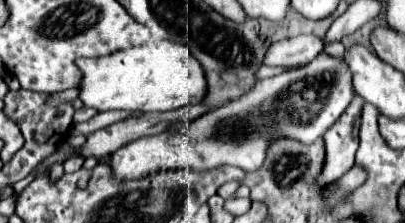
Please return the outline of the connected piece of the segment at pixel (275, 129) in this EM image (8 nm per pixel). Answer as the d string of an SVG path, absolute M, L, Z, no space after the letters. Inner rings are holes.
M321 53L315 61L305 65L303 69L281 73L277 77L261 79L247 95L239 97L237 101L231 101L219 109L207 111L203 117L195 119L191 123L189 133L159 133L151 137L141 137L139 141L131 141L131 145L125 145L119 149L119 153L113 153L111 157L103 157L99 161L109 159L115 177L119 179L139 179L147 173L153 173L157 169L215 169L219 165L235 165L243 171L255 171L259 165L263 165L263 157L267 153L267 145L275 137L295 137L297 141L303 141L303 145L311 145L317 137L321 137L349 107L353 99L353 73L345 59L331 57L327 53Z

